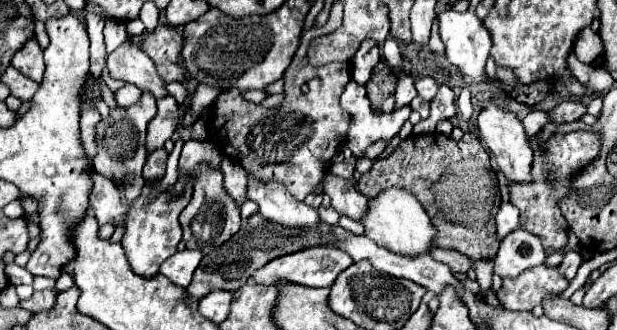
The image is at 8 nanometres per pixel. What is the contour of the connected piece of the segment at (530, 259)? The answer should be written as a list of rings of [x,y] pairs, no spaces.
[[[518,227],[500,241],[500,249],[494,257],[494,273],[502,279],[518,277],[530,267],[544,265],[546,257],[548,253],[542,249],[542,241]]]

